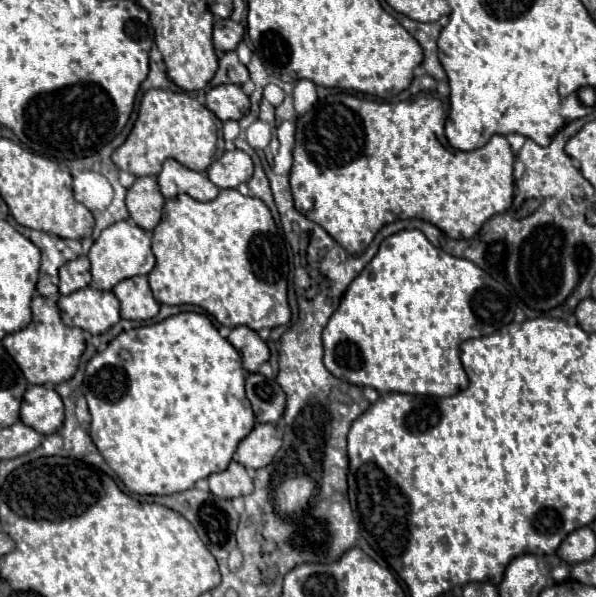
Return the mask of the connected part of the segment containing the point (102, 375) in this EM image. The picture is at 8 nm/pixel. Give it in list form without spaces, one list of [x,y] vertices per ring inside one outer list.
[[[181,312],[175,316],[169,316],[157,324],[149,324],[149,326],[139,326],[133,330],[125,330],[121,332],[115,340],[109,342],[109,346],[103,352],[97,352],[85,368],[85,380],[83,380],[83,396],[89,404],[89,412],[91,412],[91,426],[89,426],[89,436],[95,442],[97,450],[101,452],[101,456],[105,458],[105,462],[113,468],[113,472],[121,478],[121,482],[137,494],[173,494],[173,492],[183,492],[193,488],[193,484],[199,478],[207,478],[213,472],[221,472],[227,468],[227,464],[231,462],[231,456],[239,444],[241,438],[245,438],[253,424],[255,424],[255,416],[251,410],[251,402],[245,396],[245,374],[241,368],[241,356],[239,352],[217,332],[217,328],[213,326],[213,322],[205,316],[205,314],[197,314],[197,312]]]

